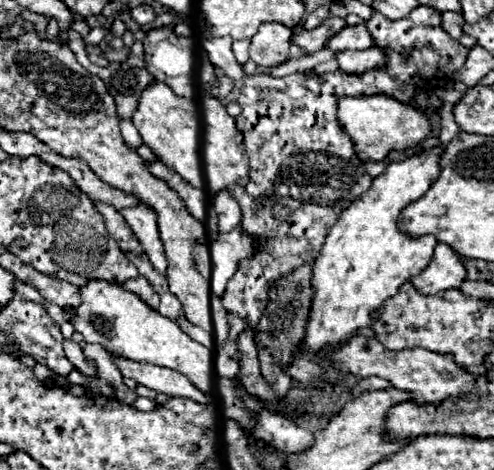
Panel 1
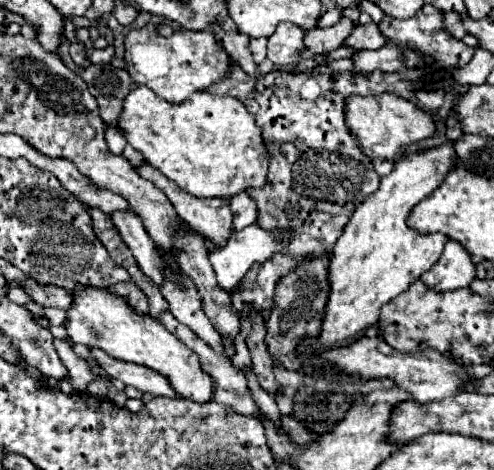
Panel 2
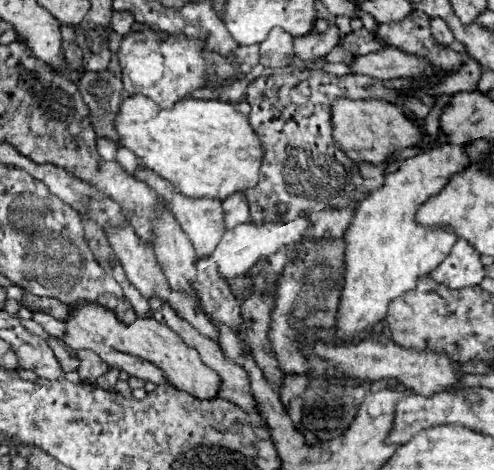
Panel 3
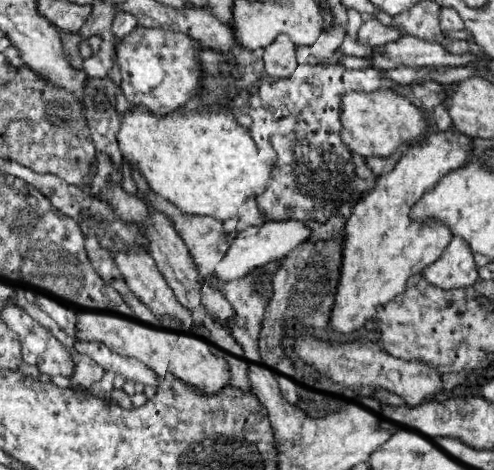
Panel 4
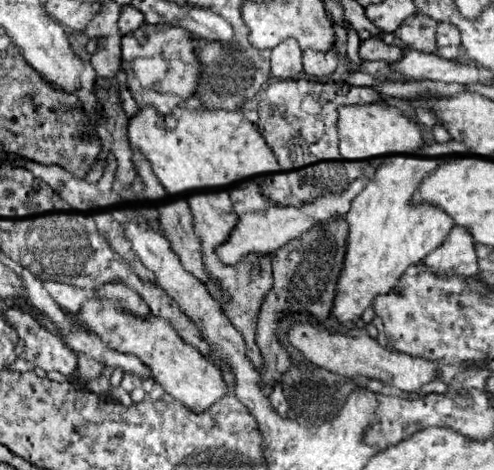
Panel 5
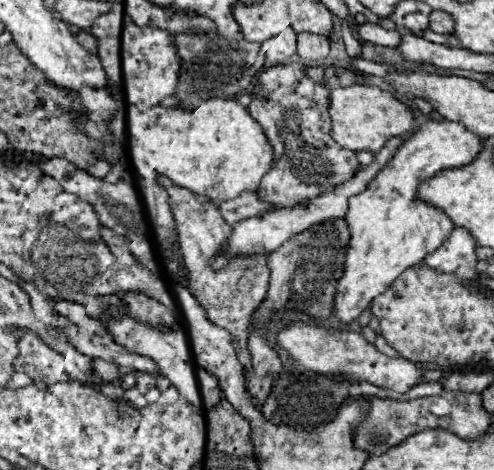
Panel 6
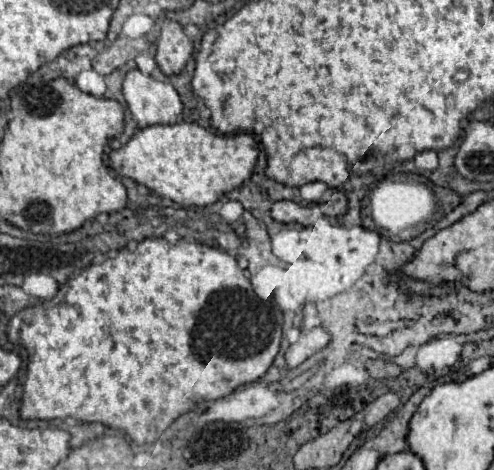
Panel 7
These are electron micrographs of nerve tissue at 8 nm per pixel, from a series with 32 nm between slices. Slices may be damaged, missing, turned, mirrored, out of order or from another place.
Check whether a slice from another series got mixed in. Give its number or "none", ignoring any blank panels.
7

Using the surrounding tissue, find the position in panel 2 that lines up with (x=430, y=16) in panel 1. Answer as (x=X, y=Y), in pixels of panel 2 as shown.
(x=437, y=15)

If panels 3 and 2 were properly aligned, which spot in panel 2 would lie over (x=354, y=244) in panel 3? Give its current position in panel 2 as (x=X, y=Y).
(x=346, y=250)

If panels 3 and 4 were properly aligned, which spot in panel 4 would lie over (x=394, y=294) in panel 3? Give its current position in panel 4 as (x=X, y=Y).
(x=385, y=299)

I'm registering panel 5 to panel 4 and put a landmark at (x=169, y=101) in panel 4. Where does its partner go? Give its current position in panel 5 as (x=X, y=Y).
(x=176, y=96)

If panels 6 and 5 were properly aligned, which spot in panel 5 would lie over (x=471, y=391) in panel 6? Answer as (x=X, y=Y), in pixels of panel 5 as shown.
(x=473, y=390)

